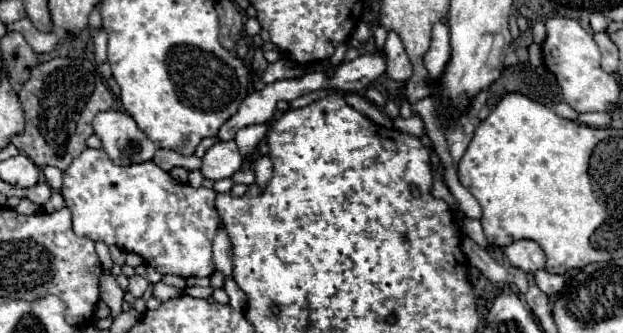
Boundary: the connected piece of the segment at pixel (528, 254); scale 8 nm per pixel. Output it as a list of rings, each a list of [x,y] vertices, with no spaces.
[[[518,240],[518,242],[512,242],[504,248],[504,254],[508,258],[508,262],[514,266],[514,268],[520,268],[522,272],[530,272],[530,274],[536,274],[538,270],[544,268],[544,262],[546,262],[546,256],[542,252],[542,248],[532,242],[532,240]]]

